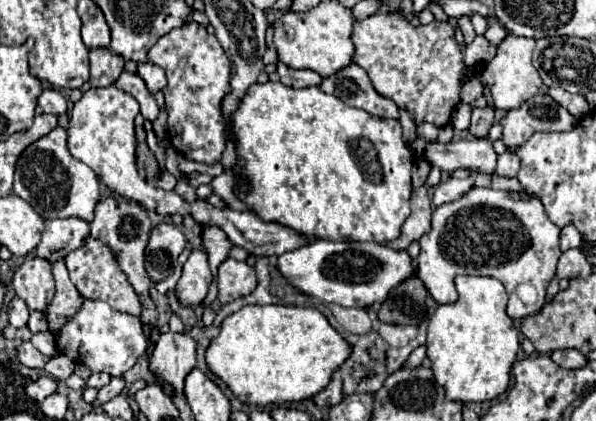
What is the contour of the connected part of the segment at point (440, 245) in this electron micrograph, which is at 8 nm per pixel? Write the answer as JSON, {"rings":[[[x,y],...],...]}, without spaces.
{"rings":[[[473,187],[465,197],[445,203],[433,213],[431,233],[419,239],[421,253],[417,257],[417,275],[425,283],[427,291],[437,303],[453,303],[457,299],[457,289],[453,279],[457,275],[487,275],[499,279],[509,295],[507,315],[511,319],[523,319],[535,315],[545,305],[545,295],[549,281],[555,275],[559,251],[559,227],[549,221],[543,203],[531,195],[517,195],[507,191],[495,191],[489,187]]]}

